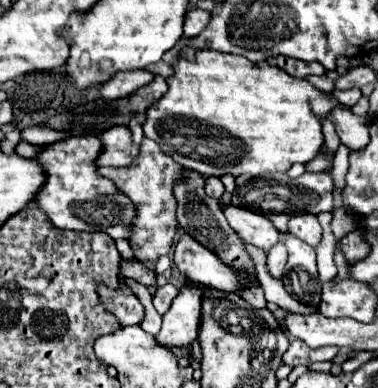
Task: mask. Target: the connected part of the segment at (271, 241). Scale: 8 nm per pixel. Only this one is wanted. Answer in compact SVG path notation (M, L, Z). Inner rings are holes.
M226 204L222 208L228 224L244 242L254 244L264 252L268 252L278 242L278 230L266 216L232 204Z

